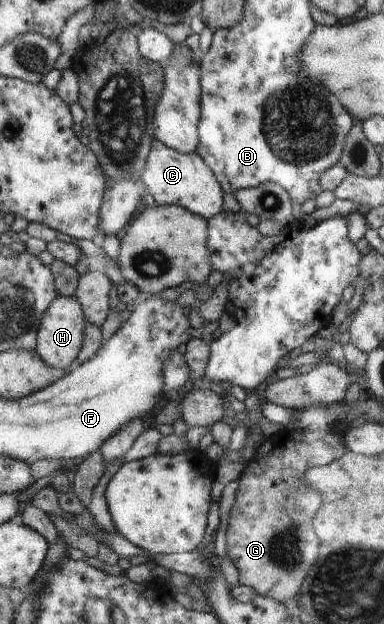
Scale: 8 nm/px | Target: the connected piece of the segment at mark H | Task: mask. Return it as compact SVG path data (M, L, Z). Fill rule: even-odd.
M59 296L47 310L38 336L38 351L45 362L61 370L72 369L86 342L87 323L86 311L76 296Z

